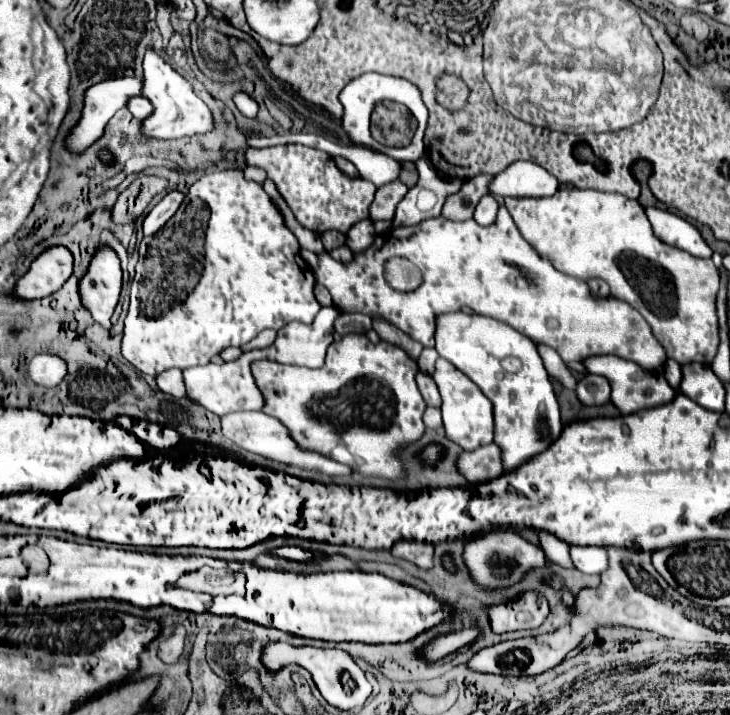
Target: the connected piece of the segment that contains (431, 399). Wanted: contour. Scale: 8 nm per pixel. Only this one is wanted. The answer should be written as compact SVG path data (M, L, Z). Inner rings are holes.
M419 374L417 376L417 384L419 384L419 390L423 394L423 400L427 402L427 406L441 406L441 396L439 396L439 390L437 390L437 384L433 382L431 376L427 374Z

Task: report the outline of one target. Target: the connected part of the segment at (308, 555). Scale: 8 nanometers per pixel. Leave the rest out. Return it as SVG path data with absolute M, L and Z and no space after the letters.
M283 546L283 548L277 548L277 550L271 550L271 554L279 554L283 558L295 558L295 560L301 560L301 562L307 562L307 560L313 560L315 556L319 556L319 554L311 552L311 550L303 550L303 548L297 548L297 546Z

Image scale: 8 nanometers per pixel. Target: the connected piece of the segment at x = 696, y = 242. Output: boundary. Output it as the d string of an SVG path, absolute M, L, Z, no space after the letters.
M647 208L645 212L647 212L647 218L649 218L655 234L659 234L659 238L663 242L679 246L685 252L691 252L693 256L711 258L713 250L707 246L703 236L699 234L699 230L695 226L691 226L687 220L683 220L681 216L677 216L673 212L659 210L659 208Z

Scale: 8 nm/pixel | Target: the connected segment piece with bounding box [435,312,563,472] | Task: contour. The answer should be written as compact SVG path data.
M447 312L439 314L435 320L435 350L441 358L455 364L461 372L465 372L493 402L495 412L495 444L503 450L503 466L505 472L509 468L517 468L519 464L527 462L531 456L547 450L547 446L559 436L563 424L557 410L557 398L553 392L553 384L549 380L549 372L543 364L543 358L539 356L535 344L515 328L491 320L485 316L469 316L465 312Z

